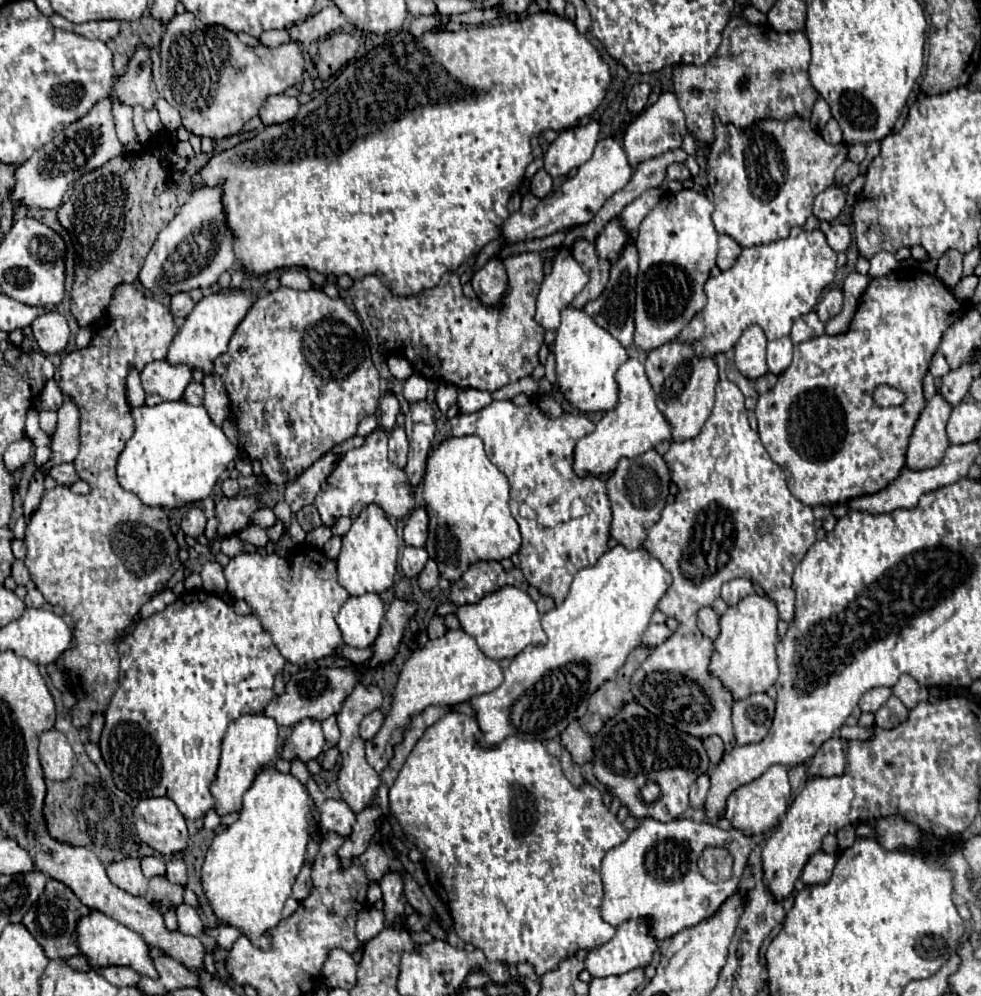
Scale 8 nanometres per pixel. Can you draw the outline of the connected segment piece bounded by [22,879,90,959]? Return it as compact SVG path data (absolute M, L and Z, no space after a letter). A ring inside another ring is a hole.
M48 879L44 893L40 899L30 907L30 911L24 915L22 925L32 933L32 937L40 943L48 959L70 959L78 955L76 949L76 921L82 915L88 915L88 907L84 907L78 897L60 881Z

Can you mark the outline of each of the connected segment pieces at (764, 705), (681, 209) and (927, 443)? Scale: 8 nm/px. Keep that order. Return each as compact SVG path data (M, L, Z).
M756 693L744 701L736 701L732 707L732 723L738 745L762 741L770 731L774 711L776 701L766 693Z
M682 189L678 193L666 193L660 199L660 203L644 217L644 221L640 225L640 231L638 231L638 239L636 239L636 249L638 249L638 255L640 255L640 271L638 271L638 279L636 279L636 313L634 313L634 317L636 317L636 333L634 333L634 345L636 345L638 351L648 353L648 351L652 351L652 349L656 349L656 347L672 341L686 327L686 323L704 307L704 303L706 303L704 283L708 281L710 271L716 267L716 245L718 245L718 233L716 233L716 229L712 225L712 219L710 219L712 211L714 211L714 207L706 199L706 195L702 195L702 193L694 191L694 189Z
M936 393L926 403L910 437L906 467L928 469L936 467L944 459L944 453L950 447L950 439L946 435L946 423L950 419L950 413L952 405L940 393Z

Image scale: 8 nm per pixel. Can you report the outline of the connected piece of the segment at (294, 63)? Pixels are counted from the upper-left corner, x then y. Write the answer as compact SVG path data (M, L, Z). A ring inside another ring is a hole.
M184 11L182 15L174 15L166 23L166 31L162 35L160 45L160 57L162 57L162 77L164 77L164 99L180 111L182 125L198 135L198 137L230 137L236 135L246 121L250 121L254 115L258 115L260 103L268 95L284 93L288 87L296 85L302 79L304 71L304 59L302 51L296 43L286 43L276 49L260 45L260 53L256 53L254 47L244 45L236 33L222 25L204 25L196 15L190 11Z

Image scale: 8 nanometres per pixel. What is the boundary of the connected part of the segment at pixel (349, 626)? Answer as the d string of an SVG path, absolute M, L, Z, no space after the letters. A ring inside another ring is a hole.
M376 593L350 597L336 615L336 623L342 631L344 643L358 649L372 645L378 637L384 613L384 603Z

